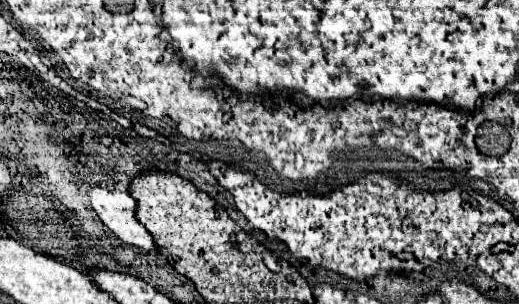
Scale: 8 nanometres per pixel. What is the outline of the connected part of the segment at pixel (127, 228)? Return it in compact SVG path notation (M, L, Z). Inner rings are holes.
M92 187L90 203L104 225L108 225L108 229L116 233L124 243L132 243L140 249L158 251L154 237L136 219L136 199L132 195L103 187Z

